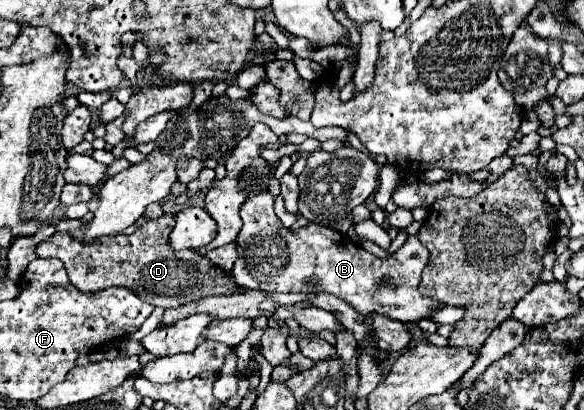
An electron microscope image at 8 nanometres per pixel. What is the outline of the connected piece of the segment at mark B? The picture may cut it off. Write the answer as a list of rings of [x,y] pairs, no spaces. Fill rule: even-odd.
[[[269,190],[249,196],[239,214],[243,228],[235,240],[237,260],[231,276],[243,290],[329,292],[361,314],[377,312],[401,322],[419,322],[445,306],[419,292],[421,272],[429,262],[429,252],[417,236],[409,236],[395,254],[379,260],[347,234],[331,228],[319,228],[307,222],[297,232],[291,232],[273,212],[273,194]],[[309,278],[317,278],[317,282],[309,282]]]

